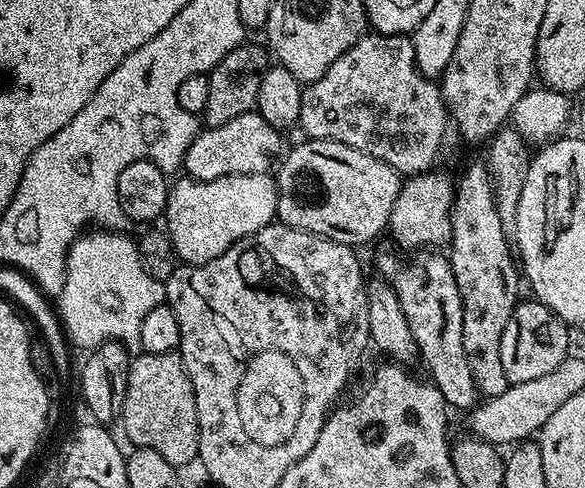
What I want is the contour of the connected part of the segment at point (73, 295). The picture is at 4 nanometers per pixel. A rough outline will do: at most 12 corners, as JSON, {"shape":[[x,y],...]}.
{"shape":[[73,241],[55,310],[70,343],[141,350],[165,285],[136,241]]}

